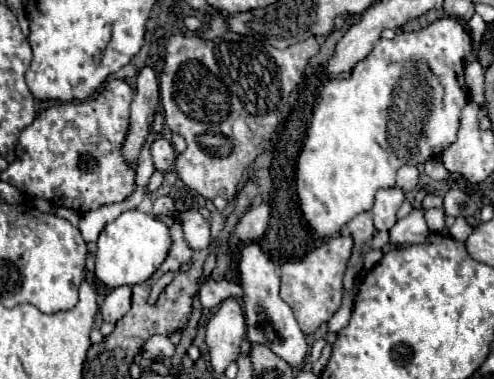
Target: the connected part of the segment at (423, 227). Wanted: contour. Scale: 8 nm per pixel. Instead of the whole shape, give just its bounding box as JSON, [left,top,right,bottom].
[389,210,429,244]

